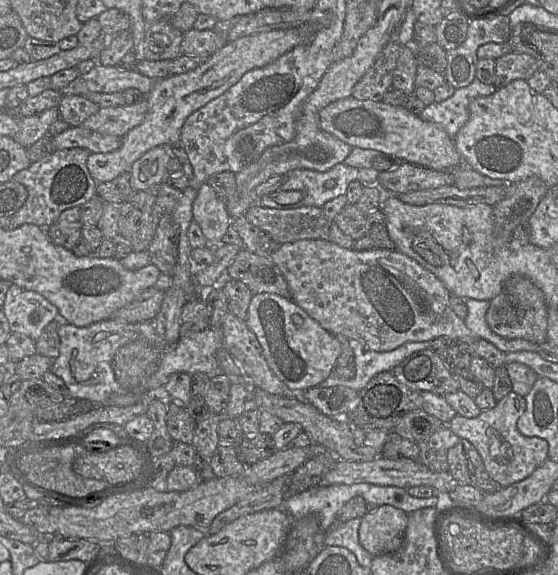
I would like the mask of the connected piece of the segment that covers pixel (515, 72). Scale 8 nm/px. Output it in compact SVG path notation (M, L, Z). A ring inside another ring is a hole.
M511 51L495 59L494 85L501 88L517 79L528 80L539 69L538 62L531 55Z

